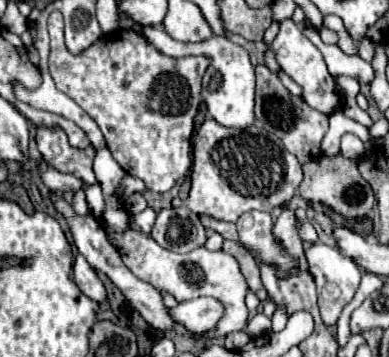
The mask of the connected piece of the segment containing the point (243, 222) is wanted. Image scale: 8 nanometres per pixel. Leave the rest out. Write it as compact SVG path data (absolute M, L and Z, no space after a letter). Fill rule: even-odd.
M248 211L236 223L240 245L248 253L256 253L256 261L270 265L276 269L278 279L288 279L292 269L298 269L298 259L290 257L272 235L272 219L270 213Z

